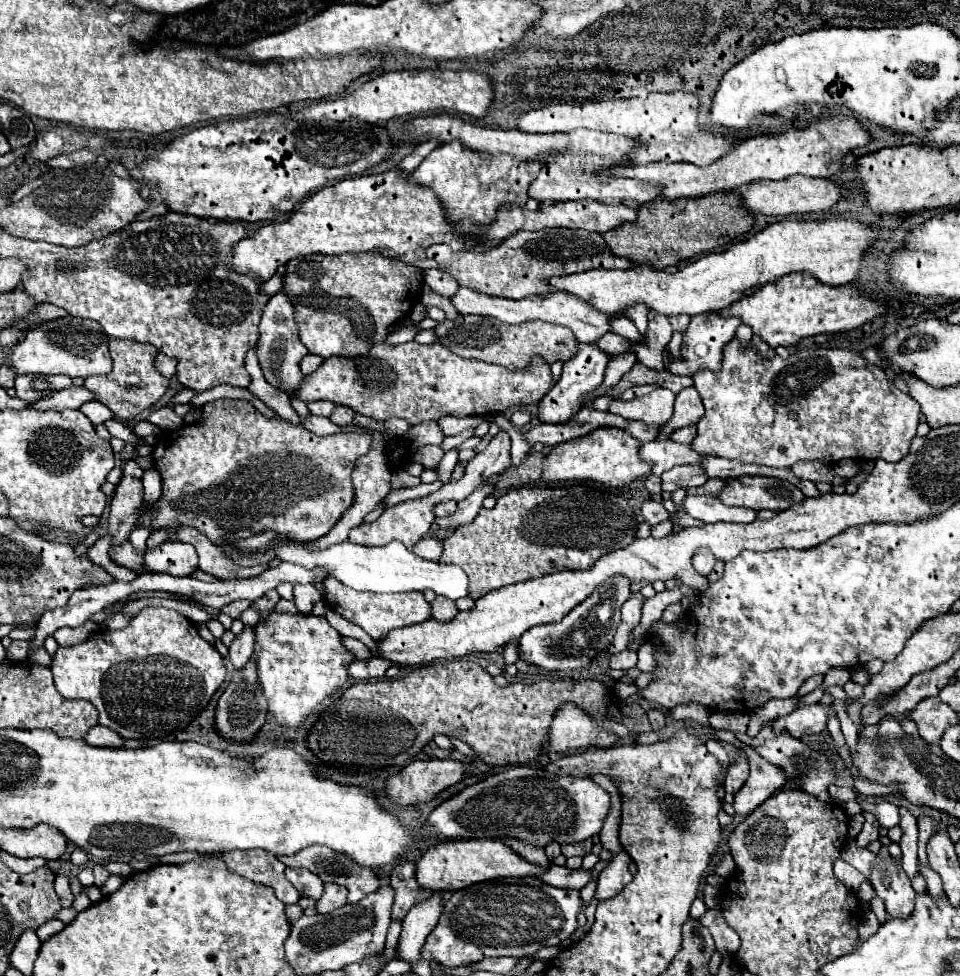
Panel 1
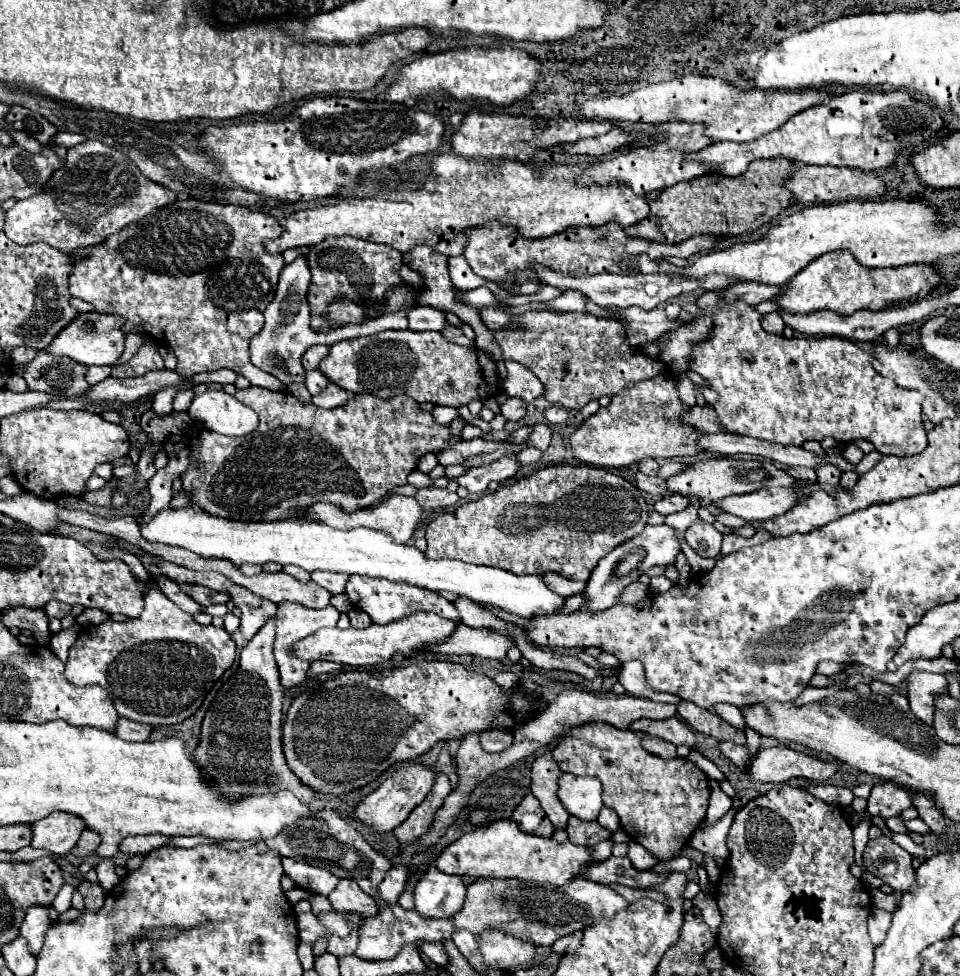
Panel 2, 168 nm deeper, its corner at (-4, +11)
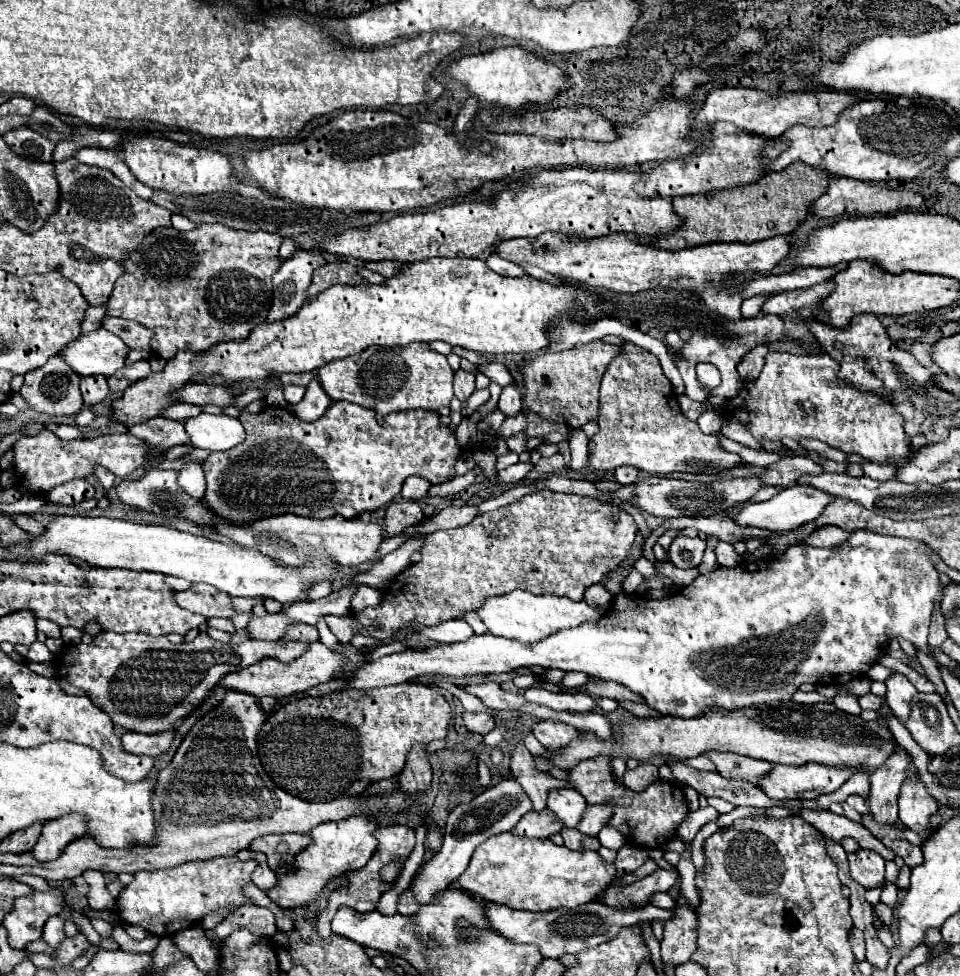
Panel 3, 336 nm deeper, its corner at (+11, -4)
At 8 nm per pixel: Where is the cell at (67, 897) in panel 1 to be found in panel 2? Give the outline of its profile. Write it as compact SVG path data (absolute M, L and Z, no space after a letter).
M64 884L64 886L62 886L62 890L58 892L58 896L54 898L52 908L54 908L58 914L66 912L66 910L72 906L72 904L70 904L70 900L72 900L72 892L74 892L74 888L72 888L70 884Z

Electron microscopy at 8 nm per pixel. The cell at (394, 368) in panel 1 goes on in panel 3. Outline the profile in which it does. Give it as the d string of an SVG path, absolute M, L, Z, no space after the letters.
M409 343L405 347L367 347L359 355L335 359L317 369L323 391L333 401L353 401L377 411L379 417L391 411L425 409L439 411L453 399L453 369L445 355L433 351L427 343Z

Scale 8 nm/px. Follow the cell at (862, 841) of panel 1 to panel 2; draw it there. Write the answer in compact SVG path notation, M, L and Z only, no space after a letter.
M880 782L872 788L868 798L868 814L872 818L890 818L900 816L906 808L912 806L912 798L908 788L900 788L900 784Z

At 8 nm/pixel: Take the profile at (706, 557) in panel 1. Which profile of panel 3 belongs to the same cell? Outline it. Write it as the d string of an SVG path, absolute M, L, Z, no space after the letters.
M677 535L669 547L671 563L679 569L691 569L697 567L705 553L705 541L699 537L683 537Z

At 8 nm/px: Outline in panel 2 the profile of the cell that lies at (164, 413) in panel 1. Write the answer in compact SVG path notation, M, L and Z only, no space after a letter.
M182 390L182 394L174 396L174 410L176 412L182 412L182 410L188 410L192 400L194 400L194 390Z

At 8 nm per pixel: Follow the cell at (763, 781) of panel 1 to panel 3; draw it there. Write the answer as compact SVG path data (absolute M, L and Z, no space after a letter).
M817 763L809 765L811 767L773 765L771 771L759 781L759 789L771 799L817 799L823 793L837 791L851 777L849 771L833 771L833 767L821 767Z

